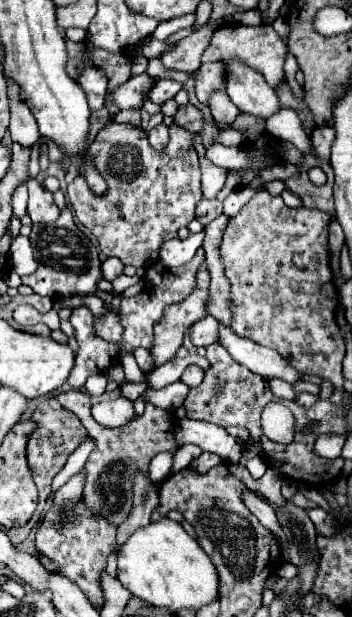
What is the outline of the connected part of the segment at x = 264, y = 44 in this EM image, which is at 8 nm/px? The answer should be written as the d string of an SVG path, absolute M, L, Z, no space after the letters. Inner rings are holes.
M225 24L221 26L207 52L203 54L201 58L202 63L217 62L227 60L227 56L239 56L247 66L255 68L257 72L261 72L267 80L269 86L277 86L285 72L283 72L283 64L285 64L285 56L287 56L287 46L285 42L279 38L279 34L273 30L273 26L265 26L265 24L259 24L259 26L243 26L243 24Z

